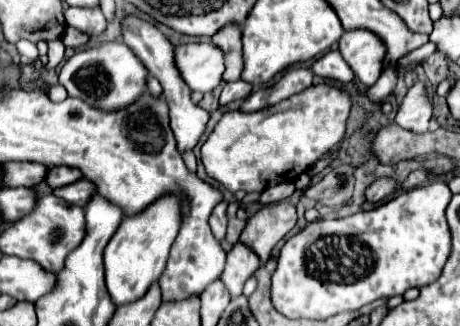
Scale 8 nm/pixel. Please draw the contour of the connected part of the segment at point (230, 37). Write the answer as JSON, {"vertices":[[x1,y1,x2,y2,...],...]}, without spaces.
{"vertices":[[232,24,228,28,222,28,220,32,216,32,216,36,212,36,212,42,224,52,224,74,222,80,224,82,232,82,240,78,242,72,242,44,240,44,240,28,232,28]]}

